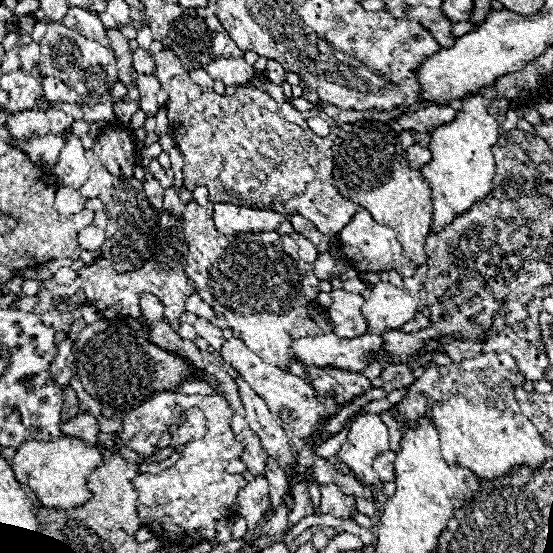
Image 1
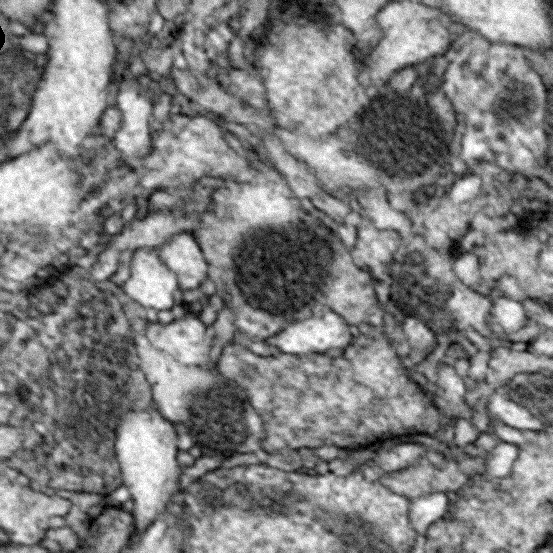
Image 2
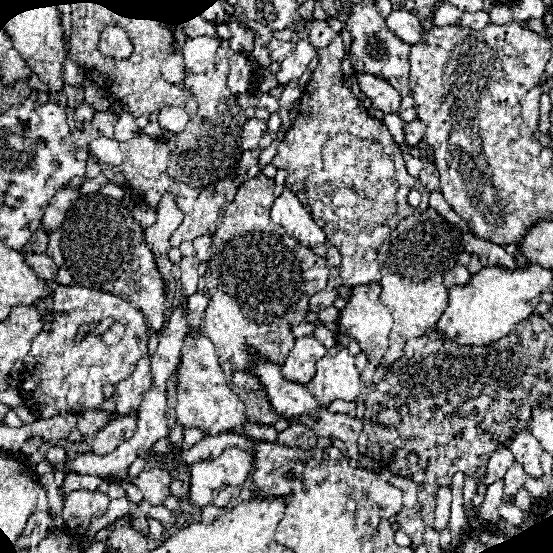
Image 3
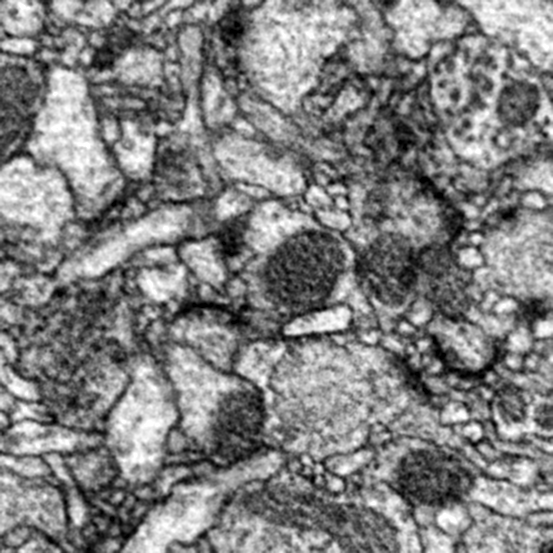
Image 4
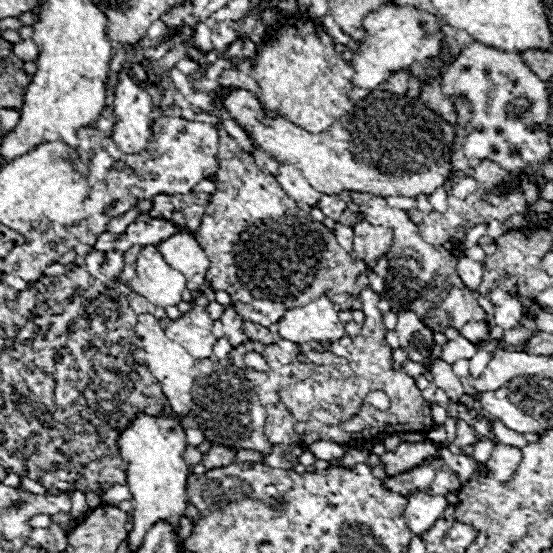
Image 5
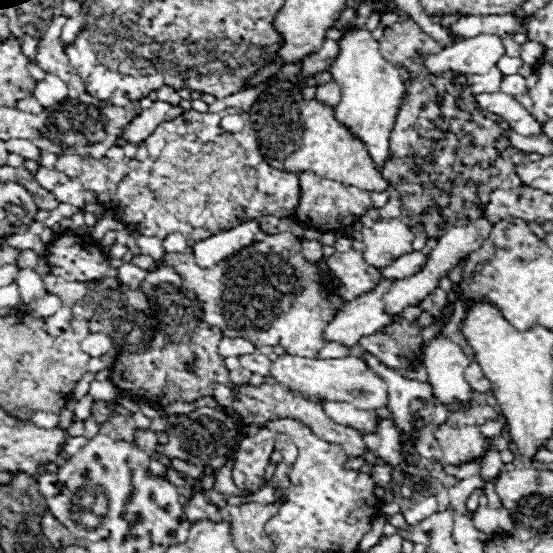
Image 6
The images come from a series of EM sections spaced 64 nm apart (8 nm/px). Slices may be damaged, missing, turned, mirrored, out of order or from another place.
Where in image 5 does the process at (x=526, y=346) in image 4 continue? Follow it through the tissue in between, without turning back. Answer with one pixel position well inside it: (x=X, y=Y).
(x=507, y=312)

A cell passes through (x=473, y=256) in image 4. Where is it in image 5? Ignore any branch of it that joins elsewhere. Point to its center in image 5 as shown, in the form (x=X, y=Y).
(x=470, y=270)

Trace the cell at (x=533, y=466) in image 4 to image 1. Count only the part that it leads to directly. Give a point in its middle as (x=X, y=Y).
(x=116, y=12)

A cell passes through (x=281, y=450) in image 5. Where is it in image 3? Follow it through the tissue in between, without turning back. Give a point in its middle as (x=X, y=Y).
(x=429, y=178)

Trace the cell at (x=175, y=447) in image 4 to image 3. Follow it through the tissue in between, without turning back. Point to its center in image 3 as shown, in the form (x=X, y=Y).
(x=460, y=273)

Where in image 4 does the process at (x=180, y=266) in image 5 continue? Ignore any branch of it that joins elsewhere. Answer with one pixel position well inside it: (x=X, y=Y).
(x=208, y=261)

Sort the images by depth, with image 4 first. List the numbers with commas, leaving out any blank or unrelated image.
4, 6, 1, 3, 2, 5

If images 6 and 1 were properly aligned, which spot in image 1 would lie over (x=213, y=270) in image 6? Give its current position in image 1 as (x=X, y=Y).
(x=219, y=235)

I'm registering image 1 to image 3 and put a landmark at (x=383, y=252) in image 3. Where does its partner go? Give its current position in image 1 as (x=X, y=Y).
(x=340, y=188)

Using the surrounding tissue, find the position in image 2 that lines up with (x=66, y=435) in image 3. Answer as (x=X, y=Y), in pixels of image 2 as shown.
(x=241, y=13)

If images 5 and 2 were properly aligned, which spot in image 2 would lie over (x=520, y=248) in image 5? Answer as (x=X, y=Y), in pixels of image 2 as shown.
(x=518, y=249)

